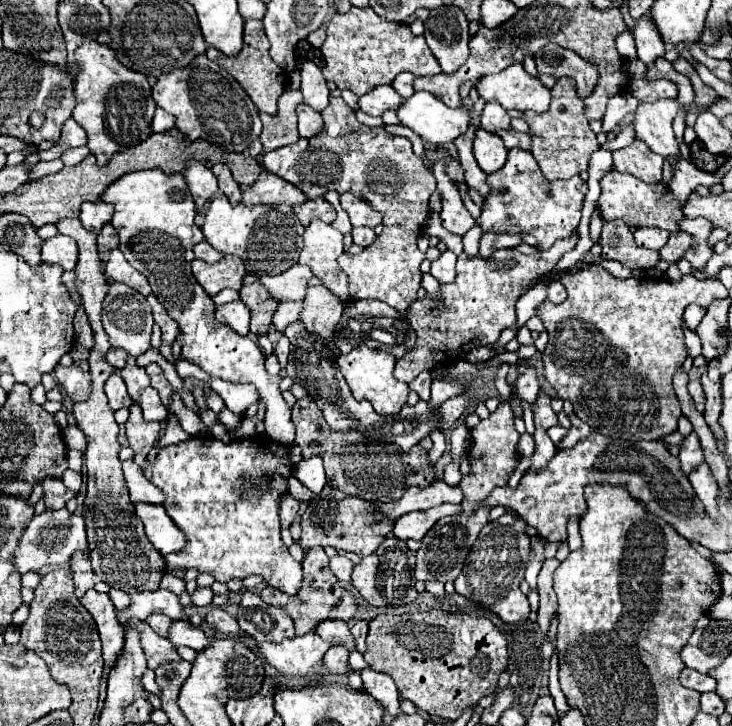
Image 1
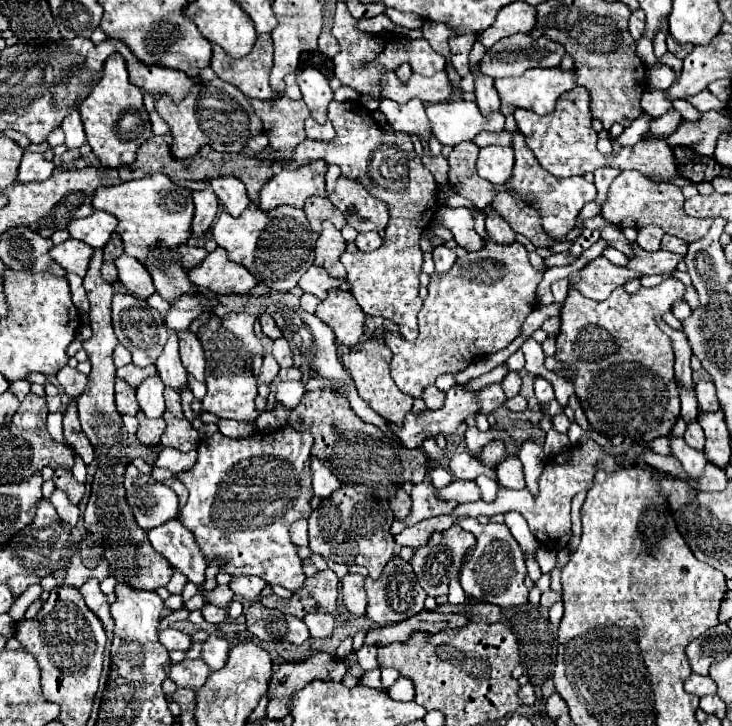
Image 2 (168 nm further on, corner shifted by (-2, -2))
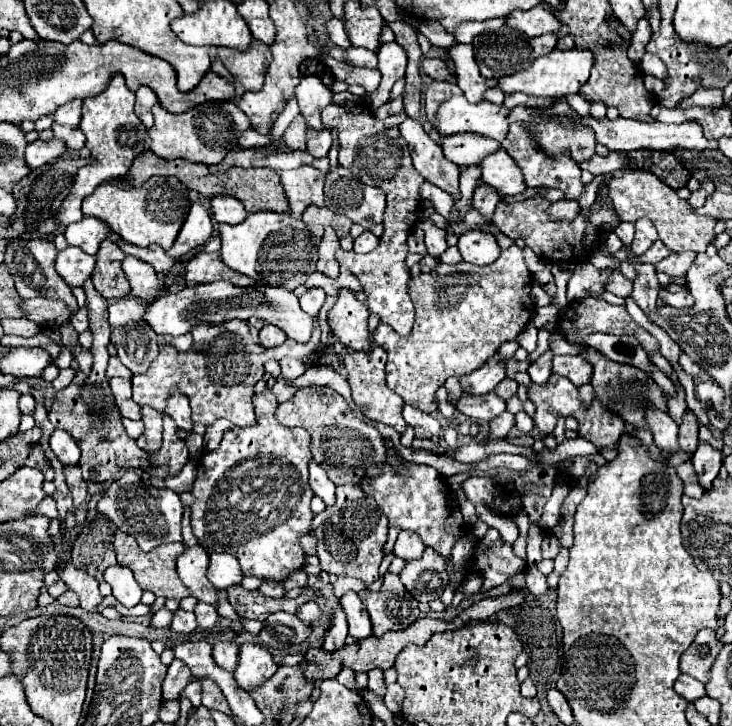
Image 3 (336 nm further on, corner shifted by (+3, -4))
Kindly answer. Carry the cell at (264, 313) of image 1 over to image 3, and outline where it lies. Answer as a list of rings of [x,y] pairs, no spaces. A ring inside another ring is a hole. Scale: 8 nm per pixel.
[[[264,325],[260,329],[260,343],[266,347],[266,349],[272,349],[272,347],[278,347],[286,341],[286,333],[282,333],[278,327],[274,325]]]

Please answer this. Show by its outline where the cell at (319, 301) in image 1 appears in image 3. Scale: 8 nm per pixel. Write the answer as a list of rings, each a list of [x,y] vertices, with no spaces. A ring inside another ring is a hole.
[[[342,289],[338,303],[328,313],[328,325],[334,337],[356,351],[370,351],[372,337],[368,331],[366,305],[360,303],[350,289]]]

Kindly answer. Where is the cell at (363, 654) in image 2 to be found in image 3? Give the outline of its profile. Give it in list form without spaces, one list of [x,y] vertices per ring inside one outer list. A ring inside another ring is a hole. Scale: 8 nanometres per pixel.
[[[372,669],[372,671],[368,671],[368,689],[370,689],[374,695],[384,697],[386,683],[384,683],[384,671],[382,671],[382,669]]]

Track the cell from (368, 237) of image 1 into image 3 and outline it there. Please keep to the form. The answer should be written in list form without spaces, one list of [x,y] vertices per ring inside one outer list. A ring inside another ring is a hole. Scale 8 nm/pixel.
[[[366,231],[358,239],[354,239],[356,253],[370,253],[372,249],[376,249],[376,245],[378,245],[378,237],[374,237],[370,231]]]

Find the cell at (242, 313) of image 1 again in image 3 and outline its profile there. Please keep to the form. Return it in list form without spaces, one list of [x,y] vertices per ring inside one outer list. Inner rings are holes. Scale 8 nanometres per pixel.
[[[232,319],[218,325],[202,323],[192,331],[192,349],[186,353],[176,351],[170,343],[160,343],[160,355],[154,359],[150,369],[144,375],[132,377],[134,401],[138,405],[150,405],[156,411],[164,413],[166,399],[172,391],[178,391],[188,397],[192,407],[194,423],[204,427],[212,425],[216,419],[228,419],[235,426],[254,425],[256,417],[252,407],[254,385],[264,375],[264,363],[268,359],[280,359],[290,349],[280,345],[276,349],[266,349],[254,341],[246,321]]]

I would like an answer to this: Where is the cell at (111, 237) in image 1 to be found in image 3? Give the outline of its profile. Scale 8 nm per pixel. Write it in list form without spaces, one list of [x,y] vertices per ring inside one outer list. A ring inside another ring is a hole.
[[[102,241],[96,253],[96,269],[92,273],[92,283],[96,291],[106,299],[122,299],[130,293],[130,281],[126,281],[126,273],[122,271],[124,251],[112,243]]]

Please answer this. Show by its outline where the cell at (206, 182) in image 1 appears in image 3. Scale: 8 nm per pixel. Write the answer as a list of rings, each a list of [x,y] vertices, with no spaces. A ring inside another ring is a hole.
[[[196,201],[196,203],[192,203],[192,209],[188,213],[186,223],[182,225],[174,245],[166,251],[166,255],[180,259],[180,257],[188,255],[190,251],[194,251],[196,247],[202,247],[210,235],[212,235],[210,213],[202,203]]]

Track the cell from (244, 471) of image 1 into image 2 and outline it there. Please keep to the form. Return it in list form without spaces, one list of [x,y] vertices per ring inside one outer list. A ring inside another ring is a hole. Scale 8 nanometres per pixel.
[[[291,427],[273,433],[255,433],[245,439],[229,439],[221,433],[201,439],[197,447],[199,457],[195,467],[191,471],[175,473],[175,479],[179,479],[189,491],[189,499],[185,507],[179,509],[177,519],[193,531],[195,541],[207,563],[221,559],[221,571],[233,577],[255,575],[267,581],[269,585],[275,583],[289,591],[299,591],[299,587],[303,587],[305,573],[301,569],[301,559],[295,551],[295,545],[289,539],[289,527],[293,521],[309,517],[311,513],[311,445],[311,433],[299,433]]]

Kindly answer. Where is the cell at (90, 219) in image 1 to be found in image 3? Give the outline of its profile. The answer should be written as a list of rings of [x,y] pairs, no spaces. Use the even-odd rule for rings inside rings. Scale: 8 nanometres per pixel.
[[[84,217],[82,221],[72,223],[64,235],[70,245],[80,247],[88,255],[96,255],[100,243],[106,239],[106,233],[108,233],[108,225],[104,221],[94,217]]]

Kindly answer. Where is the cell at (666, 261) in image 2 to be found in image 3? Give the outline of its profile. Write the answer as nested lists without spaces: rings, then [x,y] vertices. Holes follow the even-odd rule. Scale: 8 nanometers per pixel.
[[[672,253],[660,263],[656,263],[656,271],[662,271],[670,277],[684,277],[690,265],[694,263],[694,253]]]

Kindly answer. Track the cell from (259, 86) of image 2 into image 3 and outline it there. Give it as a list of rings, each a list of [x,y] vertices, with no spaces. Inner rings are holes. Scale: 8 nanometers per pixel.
[[[254,39],[246,51],[220,47],[218,57],[224,61],[230,75],[246,87],[246,91],[262,89],[264,73],[270,63],[270,47],[268,45]]]

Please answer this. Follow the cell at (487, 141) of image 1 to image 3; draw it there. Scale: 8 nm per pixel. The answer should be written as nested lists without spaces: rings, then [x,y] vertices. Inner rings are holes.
[[[504,149],[486,155],[482,165],[482,181],[494,187],[502,195],[520,195],[526,191],[526,183],[520,167]]]

